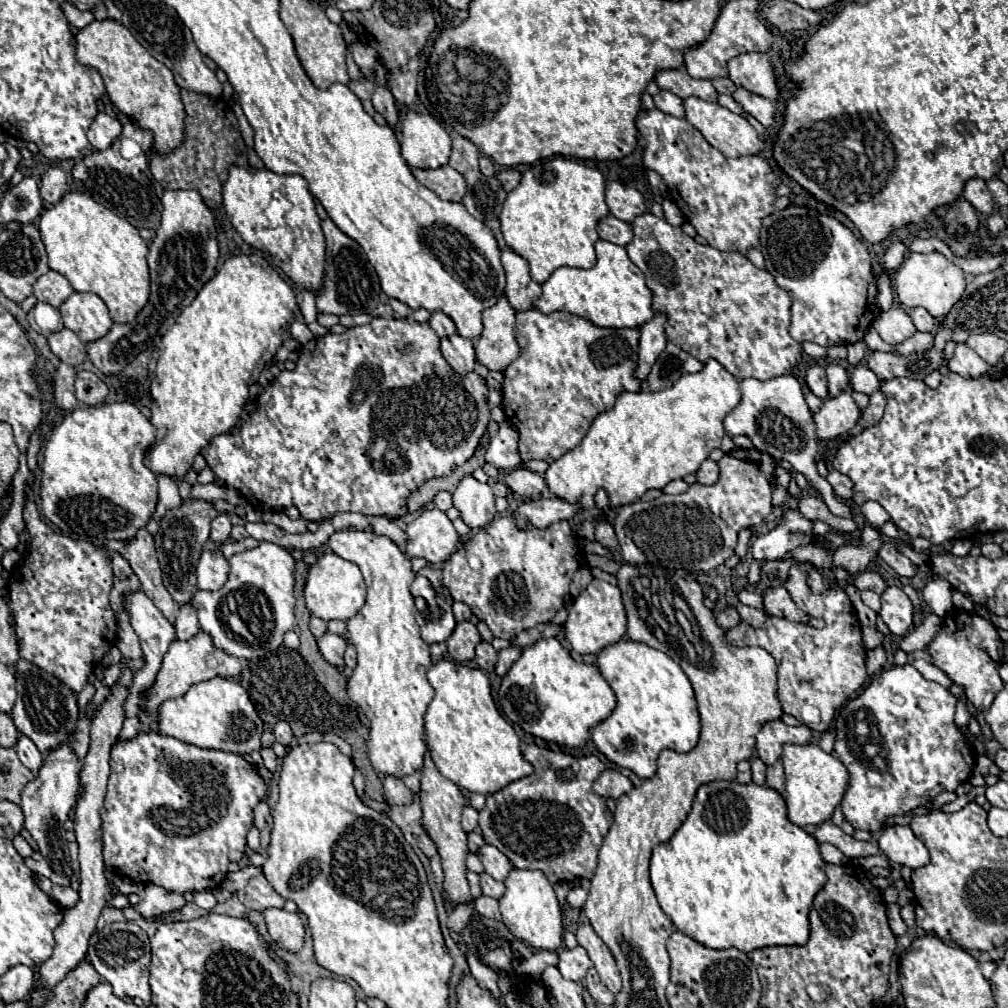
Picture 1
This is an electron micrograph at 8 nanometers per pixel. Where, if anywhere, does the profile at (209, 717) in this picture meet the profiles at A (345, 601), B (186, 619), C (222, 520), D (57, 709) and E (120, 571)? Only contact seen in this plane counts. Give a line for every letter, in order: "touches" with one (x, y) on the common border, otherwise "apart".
A: apart
B: apart
C: apart
D: apart
E: apart

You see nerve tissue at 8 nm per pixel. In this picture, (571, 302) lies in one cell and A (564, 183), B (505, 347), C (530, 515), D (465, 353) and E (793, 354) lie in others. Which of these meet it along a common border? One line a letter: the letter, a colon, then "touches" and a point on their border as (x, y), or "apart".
A: touches (576, 267)
B: apart
C: apart
D: apart
E: touches (644, 278)

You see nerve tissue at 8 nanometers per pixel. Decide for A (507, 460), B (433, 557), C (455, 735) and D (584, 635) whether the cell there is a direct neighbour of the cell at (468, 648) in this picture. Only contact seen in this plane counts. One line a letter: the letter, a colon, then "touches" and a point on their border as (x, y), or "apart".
A: apart
B: apart
C: touches (457, 661)
D: apart

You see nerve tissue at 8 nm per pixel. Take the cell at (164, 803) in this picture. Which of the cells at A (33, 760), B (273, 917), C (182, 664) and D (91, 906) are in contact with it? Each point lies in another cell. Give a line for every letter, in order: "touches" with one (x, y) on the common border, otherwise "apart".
A: apart
B: apart
C: touches (150, 730)
D: touches (103, 805)

